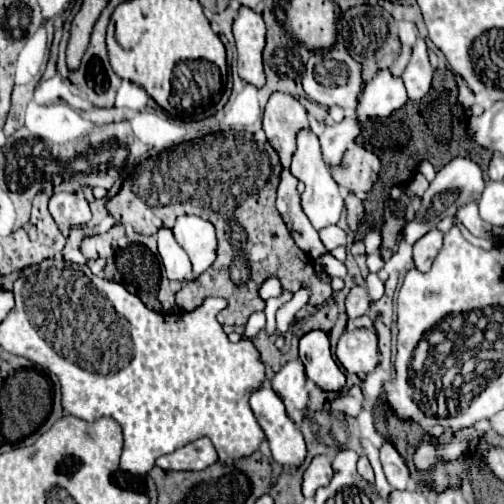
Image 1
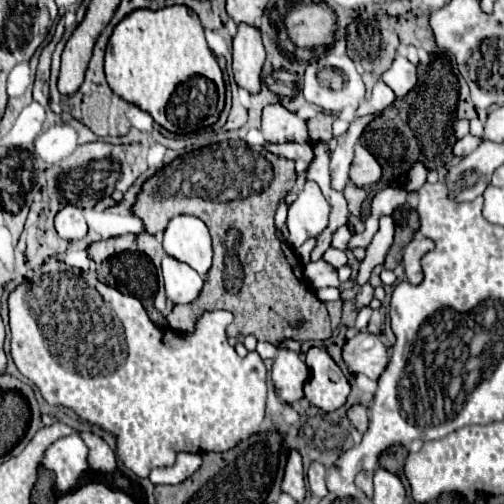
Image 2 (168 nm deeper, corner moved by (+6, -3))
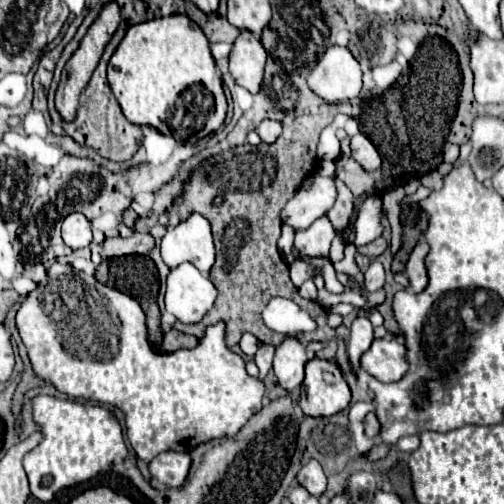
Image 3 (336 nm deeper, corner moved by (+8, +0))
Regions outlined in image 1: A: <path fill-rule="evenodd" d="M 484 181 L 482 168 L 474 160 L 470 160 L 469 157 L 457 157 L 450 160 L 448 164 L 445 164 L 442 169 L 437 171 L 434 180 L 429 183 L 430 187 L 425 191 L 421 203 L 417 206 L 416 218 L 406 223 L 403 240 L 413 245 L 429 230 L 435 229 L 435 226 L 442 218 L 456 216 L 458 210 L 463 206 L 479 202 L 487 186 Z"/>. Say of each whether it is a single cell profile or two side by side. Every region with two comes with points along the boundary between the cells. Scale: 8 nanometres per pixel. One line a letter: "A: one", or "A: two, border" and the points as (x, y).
A: one

